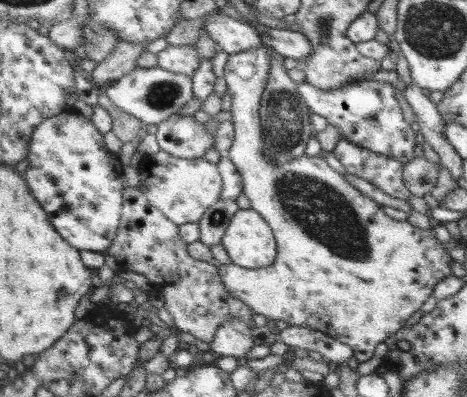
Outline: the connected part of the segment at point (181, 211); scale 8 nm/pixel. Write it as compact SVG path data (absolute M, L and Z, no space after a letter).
M159 150L157 154L142 155L138 172L138 187L145 193L145 198L176 225L198 223L209 206L221 198L222 178L219 169L204 157L177 158Z

